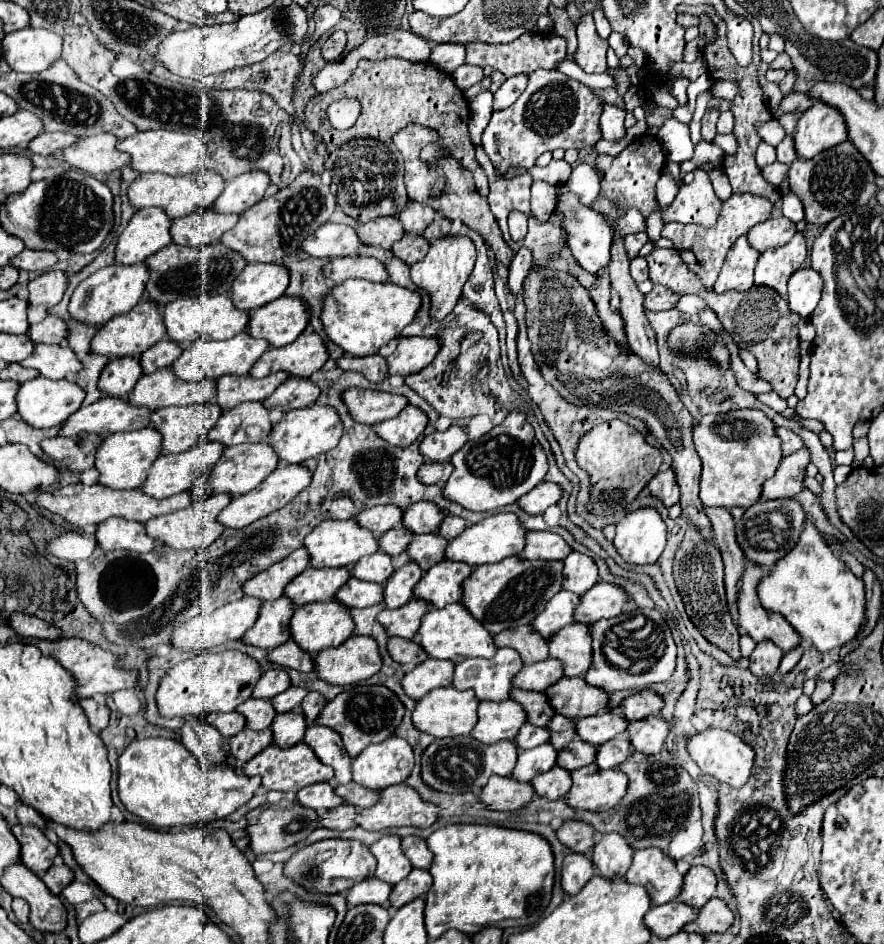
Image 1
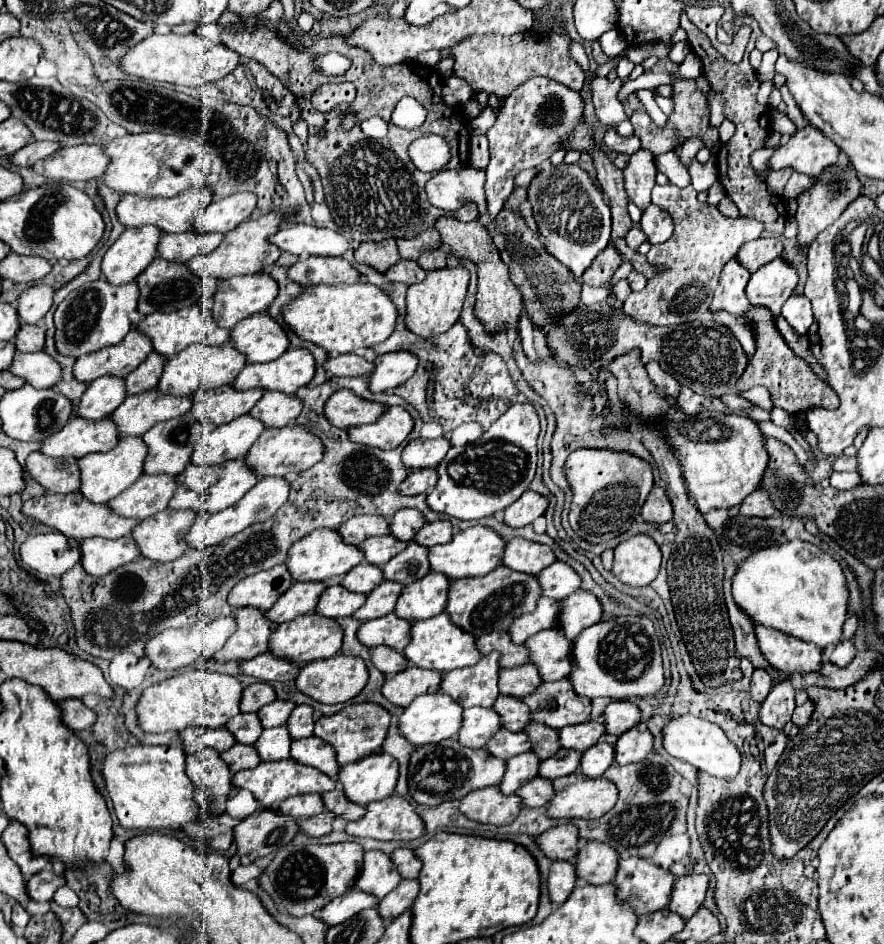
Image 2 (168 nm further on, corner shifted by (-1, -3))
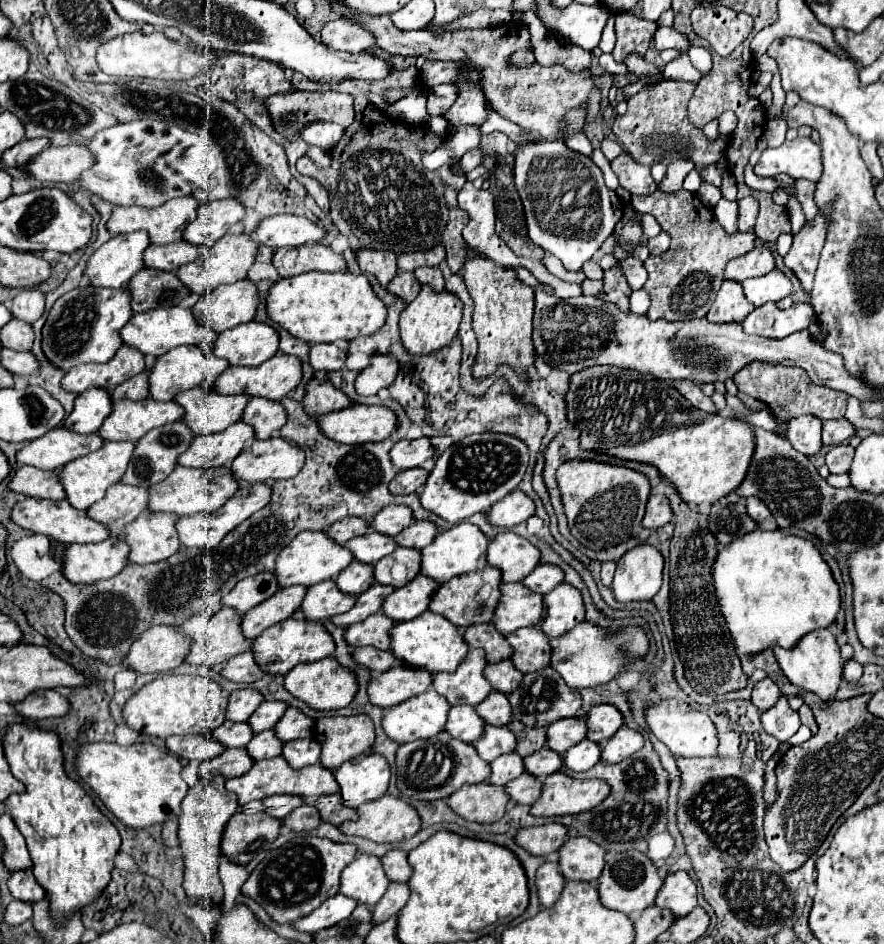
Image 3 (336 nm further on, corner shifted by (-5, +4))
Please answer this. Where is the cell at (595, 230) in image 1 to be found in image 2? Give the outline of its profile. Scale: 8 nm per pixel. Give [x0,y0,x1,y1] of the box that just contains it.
[527,164,611,280]

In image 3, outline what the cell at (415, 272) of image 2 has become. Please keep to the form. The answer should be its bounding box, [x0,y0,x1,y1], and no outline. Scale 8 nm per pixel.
[389,271,421,303]

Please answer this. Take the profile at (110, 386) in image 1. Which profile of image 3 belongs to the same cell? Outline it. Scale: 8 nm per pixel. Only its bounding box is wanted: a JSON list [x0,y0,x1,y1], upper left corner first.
[63,387,111,433]

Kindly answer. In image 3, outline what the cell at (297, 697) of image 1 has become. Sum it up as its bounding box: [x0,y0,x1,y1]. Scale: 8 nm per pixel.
[249,701,287,733]

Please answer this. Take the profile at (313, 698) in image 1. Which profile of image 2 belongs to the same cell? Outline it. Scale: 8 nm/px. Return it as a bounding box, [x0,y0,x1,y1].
[287,706,313,740]

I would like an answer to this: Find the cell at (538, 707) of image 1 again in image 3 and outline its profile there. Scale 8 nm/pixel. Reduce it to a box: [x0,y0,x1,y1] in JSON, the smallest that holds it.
[475,691,513,725]

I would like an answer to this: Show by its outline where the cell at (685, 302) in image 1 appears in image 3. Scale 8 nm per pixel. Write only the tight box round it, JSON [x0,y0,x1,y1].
[741,302,815,339]

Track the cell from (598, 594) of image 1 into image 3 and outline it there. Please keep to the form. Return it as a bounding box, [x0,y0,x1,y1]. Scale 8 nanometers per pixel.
[539,583,585,637]

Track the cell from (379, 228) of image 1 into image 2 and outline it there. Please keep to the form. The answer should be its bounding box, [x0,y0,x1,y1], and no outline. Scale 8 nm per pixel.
[355,240,399,274]

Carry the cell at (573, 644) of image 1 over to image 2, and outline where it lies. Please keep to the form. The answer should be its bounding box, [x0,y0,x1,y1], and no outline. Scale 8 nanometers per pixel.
[525,630,573,682]

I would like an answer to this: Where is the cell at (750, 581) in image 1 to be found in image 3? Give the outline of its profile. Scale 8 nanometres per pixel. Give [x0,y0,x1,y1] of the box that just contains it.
[773,629,843,701]

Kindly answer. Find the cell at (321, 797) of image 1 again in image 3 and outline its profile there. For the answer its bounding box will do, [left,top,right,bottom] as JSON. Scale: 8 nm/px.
[263,795,303,819]

